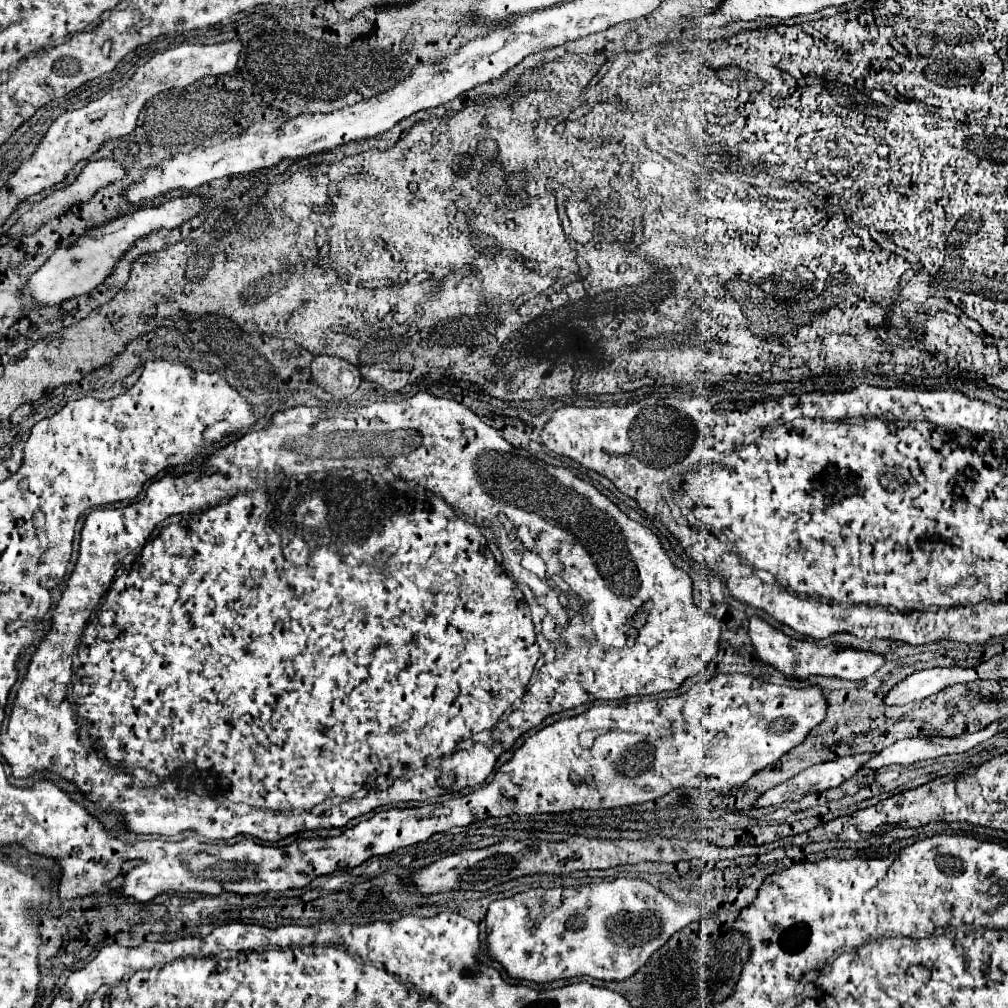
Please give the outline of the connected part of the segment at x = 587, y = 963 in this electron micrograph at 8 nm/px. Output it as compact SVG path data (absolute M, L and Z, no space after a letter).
M617 878L611 882L573 888L535 888L519 892L511 898L495 900L489 904L485 924L489 952L497 962L503 964L511 978L547 984L553 980L575 976L627 980L641 966L645 966L651 954L657 952L675 932L683 930L687 924L699 918L703 918L703 910L697 904L677 902L647 880Z

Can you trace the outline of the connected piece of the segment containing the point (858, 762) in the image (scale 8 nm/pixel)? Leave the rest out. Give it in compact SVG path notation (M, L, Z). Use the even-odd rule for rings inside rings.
M855 754L855 756L843 756L835 758L831 762L823 762L819 766L811 766L803 772L799 772L795 778L789 778L787 782L767 790L759 800L757 806L777 806L789 800L801 800L805 794L811 792L823 792L829 788L835 788L843 784L845 780L853 778L857 770L871 758L873 754Z

